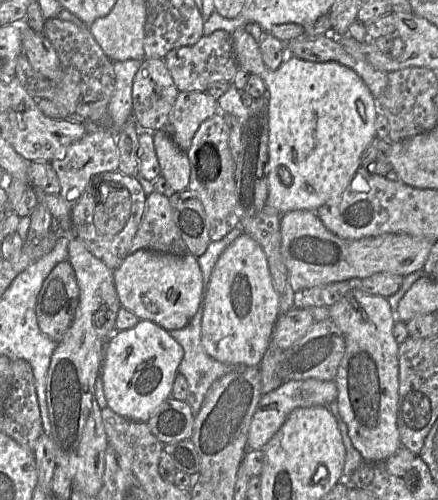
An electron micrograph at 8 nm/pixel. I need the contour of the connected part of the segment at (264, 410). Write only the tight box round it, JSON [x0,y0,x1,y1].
[247,380,338,450]

